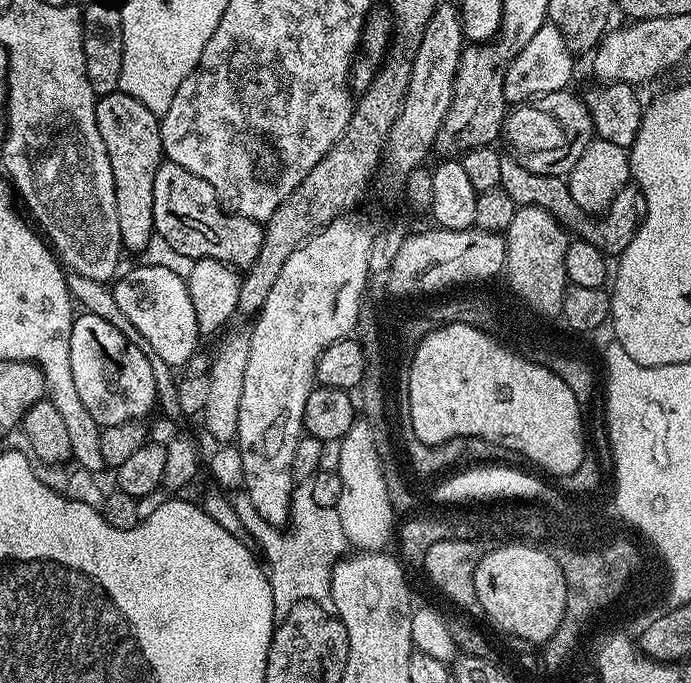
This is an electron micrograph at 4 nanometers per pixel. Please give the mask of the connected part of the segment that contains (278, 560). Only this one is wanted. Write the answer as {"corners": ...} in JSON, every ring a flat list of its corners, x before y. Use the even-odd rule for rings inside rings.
{"corners":[[301,480,293,487,292,510,286,530,281,530,274,524,267,524,258,514,258,510,254,510,246,494,240,494,240,497,235,497,234,500,242,526,247,530,251,543,258,549,267,571,274,598,274,618,277,622,284,620,286,614,290,614,290,606,294,606,300,600,313,600,325,606,331,605,332,568,350,548,336,509,318,506,318,502,314,502,314,494,310,494,311,485,311,480]]}

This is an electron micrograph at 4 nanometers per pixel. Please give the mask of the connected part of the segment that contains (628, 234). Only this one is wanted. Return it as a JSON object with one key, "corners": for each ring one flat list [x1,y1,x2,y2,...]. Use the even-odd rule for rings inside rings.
{"corners":[[511,158,502,159,502,178,499,188,510,194,510,198,514,198,516,205,521,208,546,210,553,218,559,220,565,229,571,230,579,239,598,246,612,258,619,257,620,253,626,250,626,246,634,238,644,219,644,196,632,182,618,193,606,211,599,213,595,218,583,212,574,202,574,198,570,198,570,190,561,177,534,174,526,170,526,166]]}

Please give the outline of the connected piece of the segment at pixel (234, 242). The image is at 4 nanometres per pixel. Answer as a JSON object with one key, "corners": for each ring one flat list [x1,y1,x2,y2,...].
{"corners":[[167,158,161,160,154,174,154,226,156,234,192,260,214,258,237,270,246,270,258,258,258,250,262,250,261,221,229,214,210,182,202,182,202,178]]}

